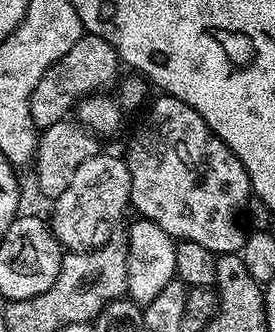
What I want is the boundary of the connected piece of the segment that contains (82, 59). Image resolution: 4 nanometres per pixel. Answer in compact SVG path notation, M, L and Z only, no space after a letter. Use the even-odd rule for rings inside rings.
M94 33L82 35L79 43L75 43L75 47L71 47L63 59L43 71L43 79L39 79L39 84L31 93L31 119L37 124L38 130L66 120L86 97L96 94L102 88L100 85L115 80L117 65L119 58L111 43L99 39L99 35Z

